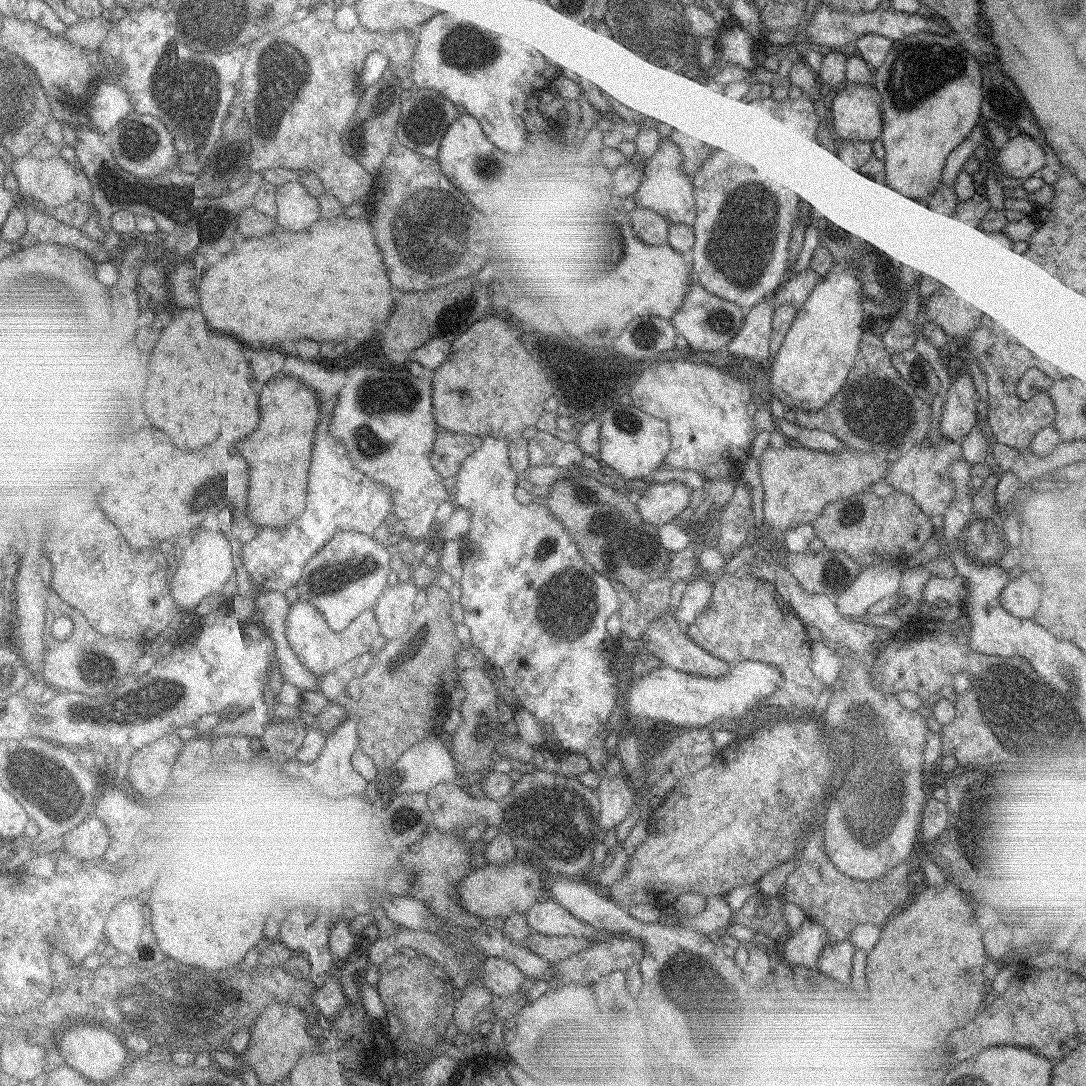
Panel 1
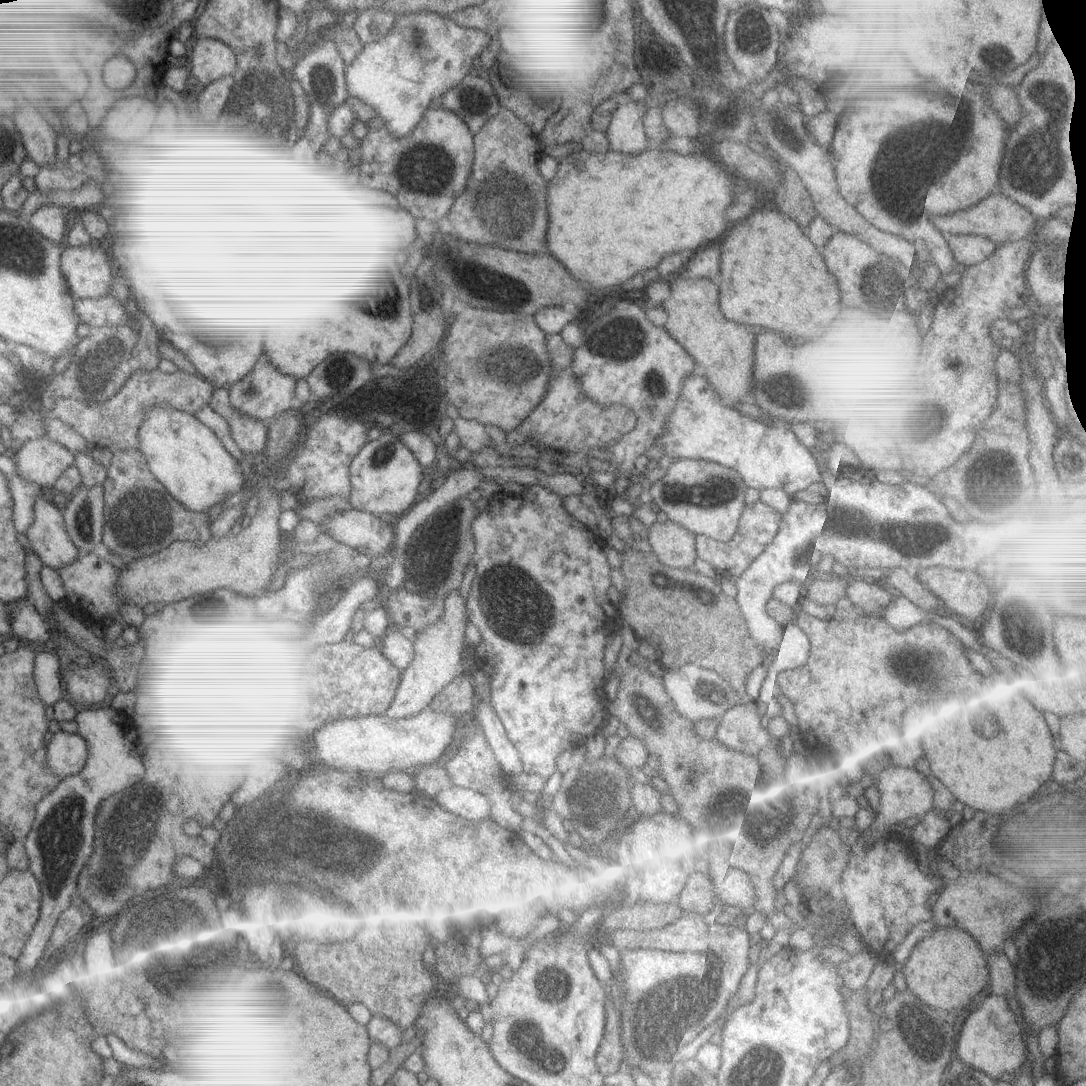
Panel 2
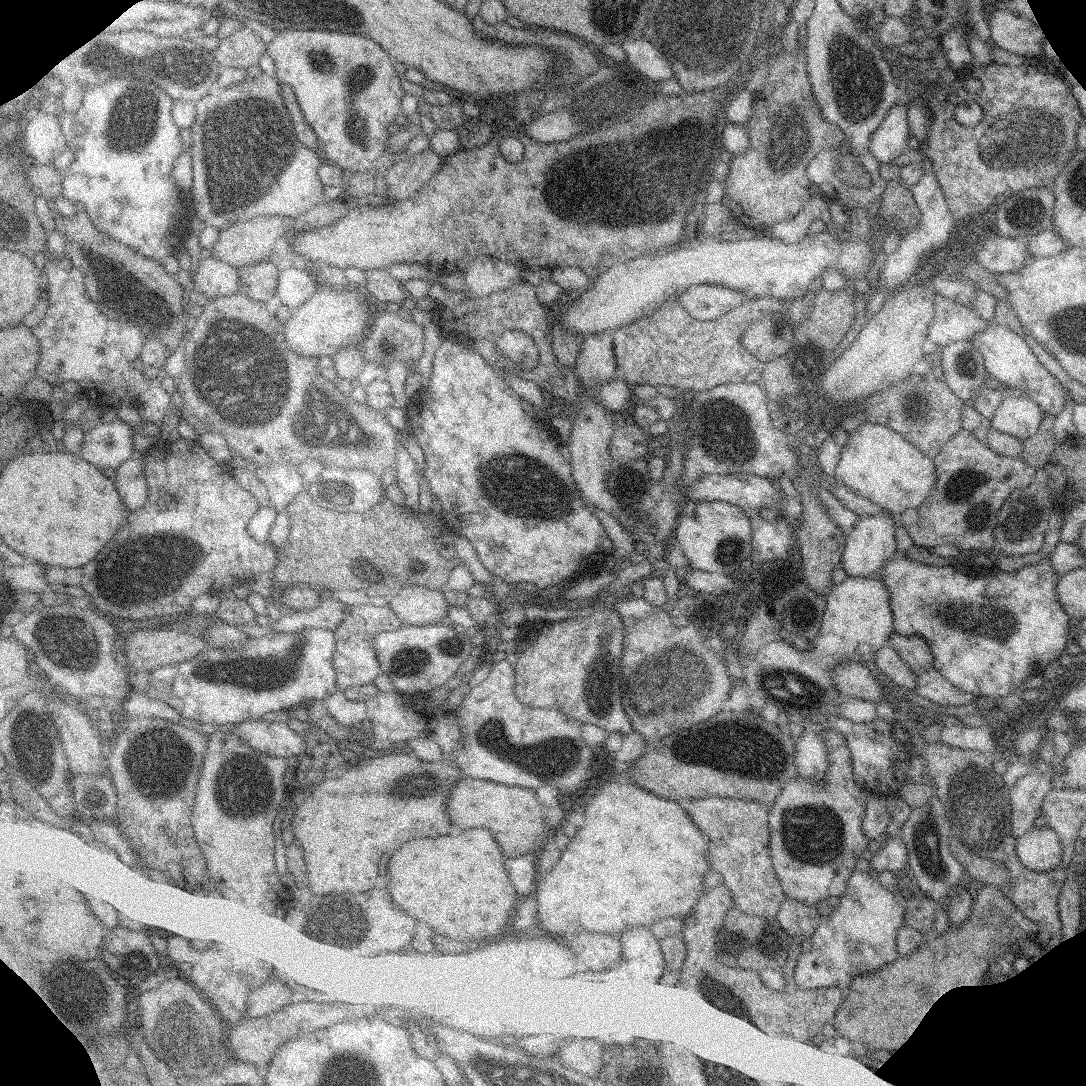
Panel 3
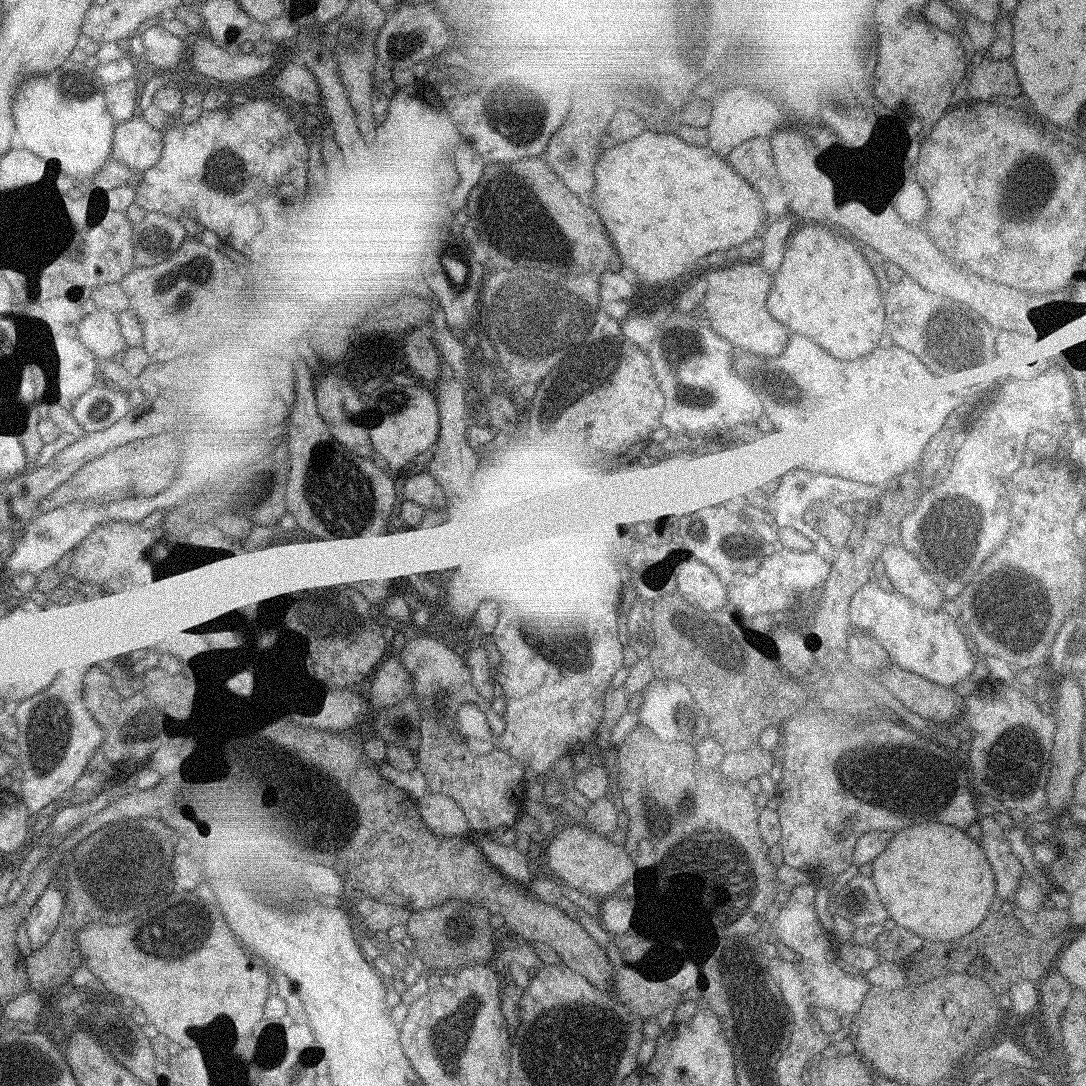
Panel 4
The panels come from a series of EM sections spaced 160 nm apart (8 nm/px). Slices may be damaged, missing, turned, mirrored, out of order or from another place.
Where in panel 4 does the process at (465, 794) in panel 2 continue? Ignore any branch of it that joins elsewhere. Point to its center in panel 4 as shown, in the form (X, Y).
(441, 814)

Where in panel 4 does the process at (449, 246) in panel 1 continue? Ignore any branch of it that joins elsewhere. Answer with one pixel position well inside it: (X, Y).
(572, 154)

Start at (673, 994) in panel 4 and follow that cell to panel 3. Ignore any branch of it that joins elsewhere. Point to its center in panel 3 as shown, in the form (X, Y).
(248, 242)

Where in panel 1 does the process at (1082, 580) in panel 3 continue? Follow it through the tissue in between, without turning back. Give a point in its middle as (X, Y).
(856, 111)

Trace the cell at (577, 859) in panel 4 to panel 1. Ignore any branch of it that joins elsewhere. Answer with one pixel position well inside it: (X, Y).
(494, 891)

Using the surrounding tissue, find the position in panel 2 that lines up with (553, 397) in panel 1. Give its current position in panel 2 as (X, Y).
(447, 401)

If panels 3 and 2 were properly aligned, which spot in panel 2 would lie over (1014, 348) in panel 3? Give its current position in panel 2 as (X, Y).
(32, 522)

